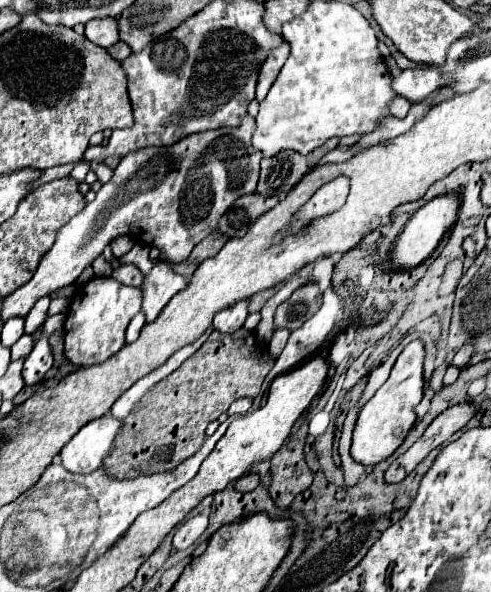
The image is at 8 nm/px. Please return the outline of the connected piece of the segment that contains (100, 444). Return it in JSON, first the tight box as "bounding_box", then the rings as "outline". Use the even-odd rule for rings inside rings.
{"bounding_box":[60,413,122,473],"outline":[[[110,413],[96,421],[90,421],[60,451],[62,465],[70,473],[92,473],[100,469],[104,457],[108,457],[114,447],[120,427],[122,423]]]}

